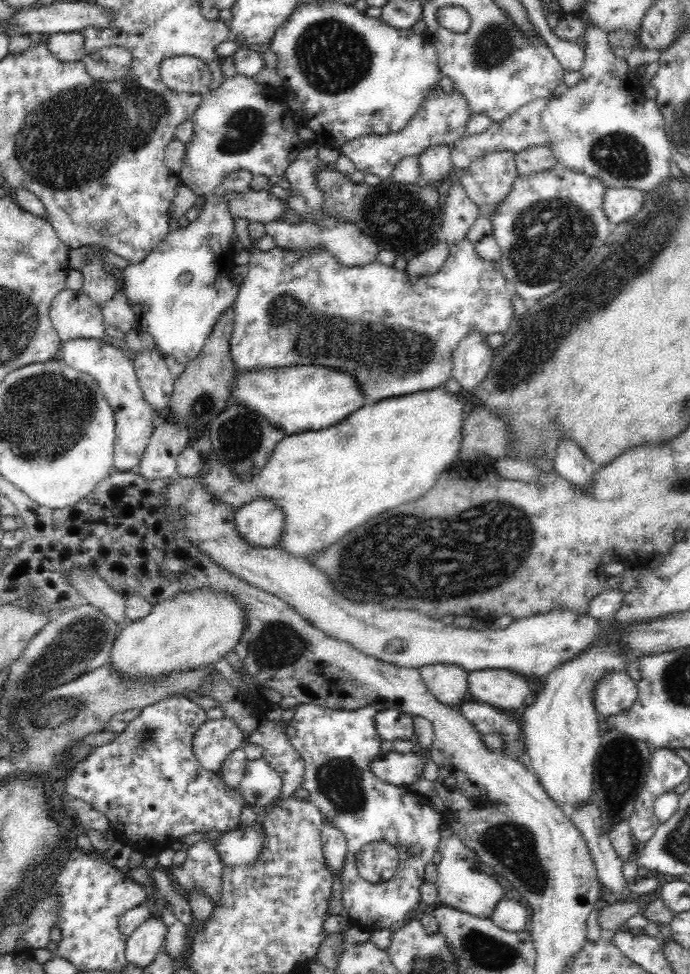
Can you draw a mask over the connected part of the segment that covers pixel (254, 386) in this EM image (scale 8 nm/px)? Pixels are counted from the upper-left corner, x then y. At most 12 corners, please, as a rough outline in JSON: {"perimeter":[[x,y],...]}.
{"perimeter":[[341,368],[240,372],[232,403],[286,435],[322,430],[365,404]]}

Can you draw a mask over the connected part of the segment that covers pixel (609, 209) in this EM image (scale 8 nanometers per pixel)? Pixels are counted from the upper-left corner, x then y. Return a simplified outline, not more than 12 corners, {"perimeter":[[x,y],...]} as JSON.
{"perimeter":[[607,188],[603,207],[612,226],[636,217],[644,192]]}

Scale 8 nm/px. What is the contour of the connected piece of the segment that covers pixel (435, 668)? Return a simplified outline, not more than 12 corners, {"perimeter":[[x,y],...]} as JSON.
{"perimeter":[[436,664],[419,671],[438,702],[470,700],[469,672]]}

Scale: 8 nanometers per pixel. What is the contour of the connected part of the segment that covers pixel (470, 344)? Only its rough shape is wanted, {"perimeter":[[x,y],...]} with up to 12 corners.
{"perimeter":[[482,333],[465,336],[453,352],[451,376],[474,395],[493,349]]}

